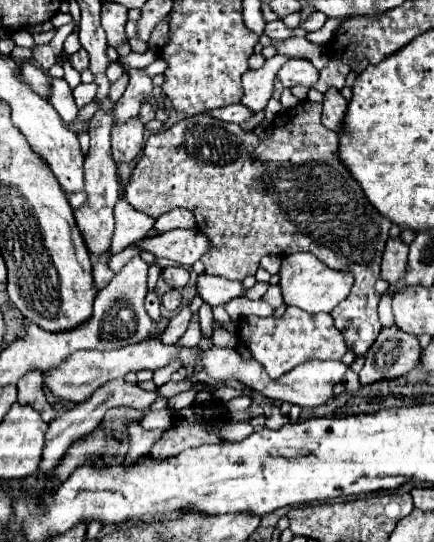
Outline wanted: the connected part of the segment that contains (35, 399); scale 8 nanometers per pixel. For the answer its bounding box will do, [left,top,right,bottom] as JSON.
[18,370,56,422]

